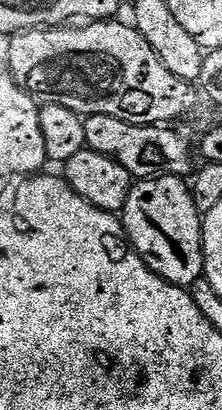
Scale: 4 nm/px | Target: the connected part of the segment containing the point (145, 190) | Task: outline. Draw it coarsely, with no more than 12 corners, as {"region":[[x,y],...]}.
{"region":[[186,179],[132,183],[121,213],[153,274],[204,279],[203,216]]}

